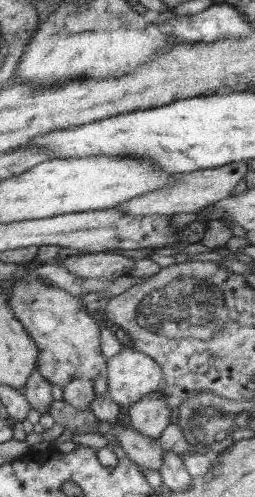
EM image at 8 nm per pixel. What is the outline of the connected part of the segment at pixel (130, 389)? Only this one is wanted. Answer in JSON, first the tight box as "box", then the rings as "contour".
{"box":[105,347,165,410],"contour":[[[122,347],[121,351],[107,360],[107,370],[105,376],[107,379],[108,395],[118,404],[122,410],[132,408],[132,404],[140,401],[140,398],[148,396],[148,394],[164,394],[162,388],[165,386],[164,377],[161,366],[149,356],[138,352],[135,348]]]}

